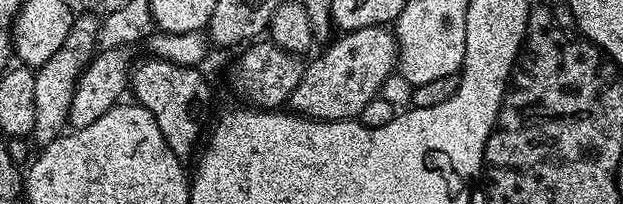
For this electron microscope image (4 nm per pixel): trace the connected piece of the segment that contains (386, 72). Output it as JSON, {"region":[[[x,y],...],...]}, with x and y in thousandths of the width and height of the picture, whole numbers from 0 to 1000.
{"region":[[[597,123],[555,157],[502,304],[498,294],[491,314],[486,387],[480,387],[480,426],[467,446],[461,500],[462,529],[485,574],[498,574],[507,593],[565,593],[578,578],[583,525],[589,525],[596,485],[607,475],[615,407],[632,358],[636,314],[637,191],[629,137]]]}

